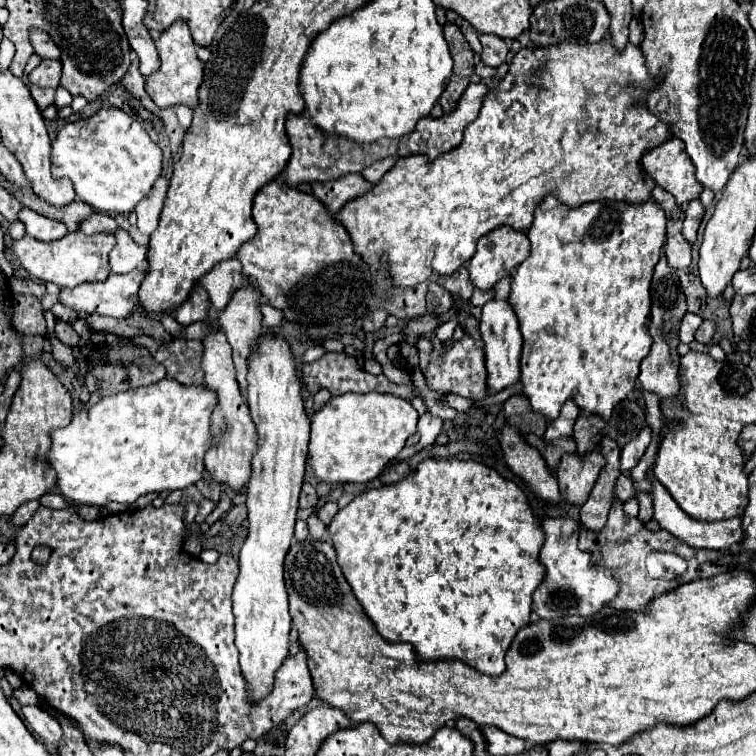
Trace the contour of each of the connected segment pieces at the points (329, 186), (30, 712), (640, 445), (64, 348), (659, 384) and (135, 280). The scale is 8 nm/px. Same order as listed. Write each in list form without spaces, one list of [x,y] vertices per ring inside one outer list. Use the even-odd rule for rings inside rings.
[[[349,173],[341,179],[333,179],[327,183],[313,183],[313,195],[321,203],[325,203],[333,215],[337,215],[345,203],[369,193],[373,185],[375,183],[367,181],[363,175]]]
[[[23,707],[23,715],[27,719],[27,723],[31,725],[31,729],[49,745],[59,747],[61,739],[63,739],[63,731],[61,725],[57,723],[55,717],[51,717],[47,711],[39,709],[39,707]]]
[[[647,425],[641,435],[637,435],[633,441],[629,441],[625,447],[623,447],[623,453],[621,453],[621,469],[623,471],[631,471],[639,459],[643,457],[643,453],[647,451],[649,443],[653,439],[653,429]]]
[[[53,333],[53,335],[47,335],[47,337],[49,337],[49,341],[51,341],[55,359],[57,359],[61,365],[69,367],[69,365],[75,361],[75,357],[73,357],[73,353],[71,353],[71,347],[69,347],[69,345],[63,345],[63,343],[57,339],[55,333]]]
[[[661,257],[661,261],[655,267],[653,281],[651,281],[651,325],[649,325],[649,333],[653,337],[653,347],[651,347],[649,355],[643,359],[641,373],[639,373],[641,389],[655,393],[659,399],[677,399],[679,389],[681,389],[681,383],[679,383],[681,355],[677,351],[681,341],[677,339],[677,327],[679,327],[685,313],[687,313],[687,303],[685,303],[685,295],[681,291],[677,271],[667,265],[665,257]]]
[[[131,271],[125,275],[111,273],[101,283],[81,283],[75,289],[61,289],[59,301],[83,313],[99,313],[109,317],[127,317],[137,305],[137,289],[145,273]]]

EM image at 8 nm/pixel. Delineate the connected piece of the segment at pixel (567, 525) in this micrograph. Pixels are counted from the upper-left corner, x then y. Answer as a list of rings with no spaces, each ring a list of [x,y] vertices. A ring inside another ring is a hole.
[[[567,517],[545,519],[543,529],[547,533],[547,539],[541,547],[539,559],[547,567],[547,575],[533,593],[533,611],[541,619],[561,619],[565,615],[589,617],[609,607],[609,603],[621,591],[621,583],[613,579],[613,573],[607,567],[595,565],[589,551],[579,551],[577,521]]]

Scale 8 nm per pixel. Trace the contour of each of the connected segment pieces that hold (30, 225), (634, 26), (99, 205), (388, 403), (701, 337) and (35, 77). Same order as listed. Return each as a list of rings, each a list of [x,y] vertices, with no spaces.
[[[27,207],[21,209],[19,221],[25,223],[27,235],[31,235],[31,237],[35,237],[39,241],[55,241],[55,239],[61,239],[65,233],[69,233],[65,229],[65,223],[43,217],[43,215],[35,213],[35,211],[29,211]]]
[[[633,17],[631,25],[629,25],[629,41],[635,45],[639,45],[643,41],[643,25],[637,17]]]
[[[101,109],[87,119],[67,123],[53,141],[53,177],[69,177],[77,197],[95,211],[129,215],[141,199],[149,197],[161,171],[161,147],[121,109]]]
[[[335,395],[319,411],[311,413],[307,467],[319,481],[333,485],[371,481],[405,447],[407,437],[415,433],[417,417],[419,413],[413,409],[413,405],[395,395]]]
[[[703,321],[701,323],[701,327],[697,329],[697,333],[695,333],[695,339],[699,341],[699,343],[711,343],[711,339],[713,339],[713,335],[715,335],[715,331],[717,331],[717,325],[713,323],[713,321]]]
[[[43,59],[41,65],[29,73],[29,81],[43,89],[45,87],[57,89],[59,79],[61,79],[61,61],[59,59]]]

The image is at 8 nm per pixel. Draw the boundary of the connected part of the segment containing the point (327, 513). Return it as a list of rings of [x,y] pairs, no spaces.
[[[325,503],[323,507],[319,507],[317,509],[317,517],[325,523],[325,525],[329,525],[331,523],[331,519],[335,517],[335,513],[337,513],[337,503]]]

